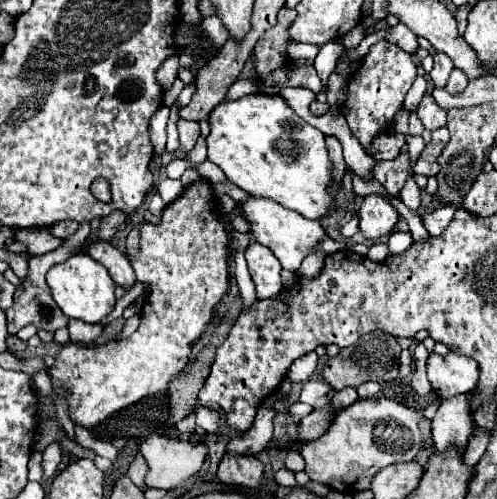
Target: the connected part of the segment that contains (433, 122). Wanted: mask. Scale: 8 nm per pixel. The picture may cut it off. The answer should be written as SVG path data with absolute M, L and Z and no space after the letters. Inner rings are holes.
M425 94L425 96L423 96L417 114L419 114L419 120L423 122L423 126L425 126L429 132L433 132L433 130L445 126L445 122L447 122L447 110L443 110L443 108L435 102L435 98L433 98L431 94Z

